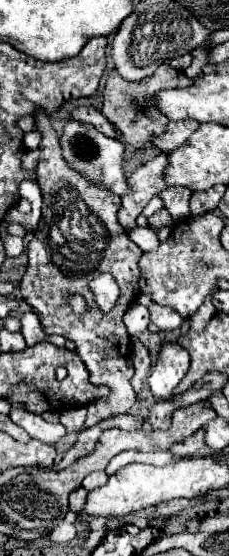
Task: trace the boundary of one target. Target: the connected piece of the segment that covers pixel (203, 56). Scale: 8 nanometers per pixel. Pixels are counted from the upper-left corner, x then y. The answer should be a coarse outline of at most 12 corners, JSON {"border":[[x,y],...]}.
{"border":[[206,44],[192,52],[192,64],[184,70],[188,78],[202,74],[208,64]]}

